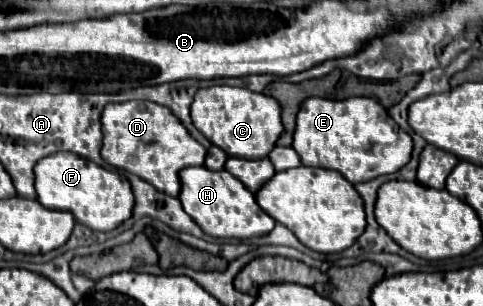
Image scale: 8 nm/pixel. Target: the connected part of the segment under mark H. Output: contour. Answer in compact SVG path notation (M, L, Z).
M187 167L181 171L181 195L185 213L211 237L219 239L251 239L269 233L275 219L269 217L255 201L253 193L241 185L229 171L209 171L207 167Z

